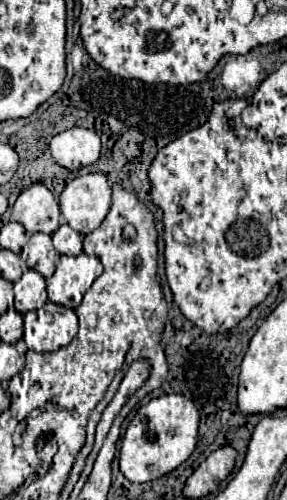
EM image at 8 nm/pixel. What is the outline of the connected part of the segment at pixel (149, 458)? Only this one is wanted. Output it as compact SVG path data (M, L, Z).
M164 394L144 404L130 420L120 448L120 472L130 482L148 482L170 474L194 452L198 440L200 412L194 402L182 394Z

